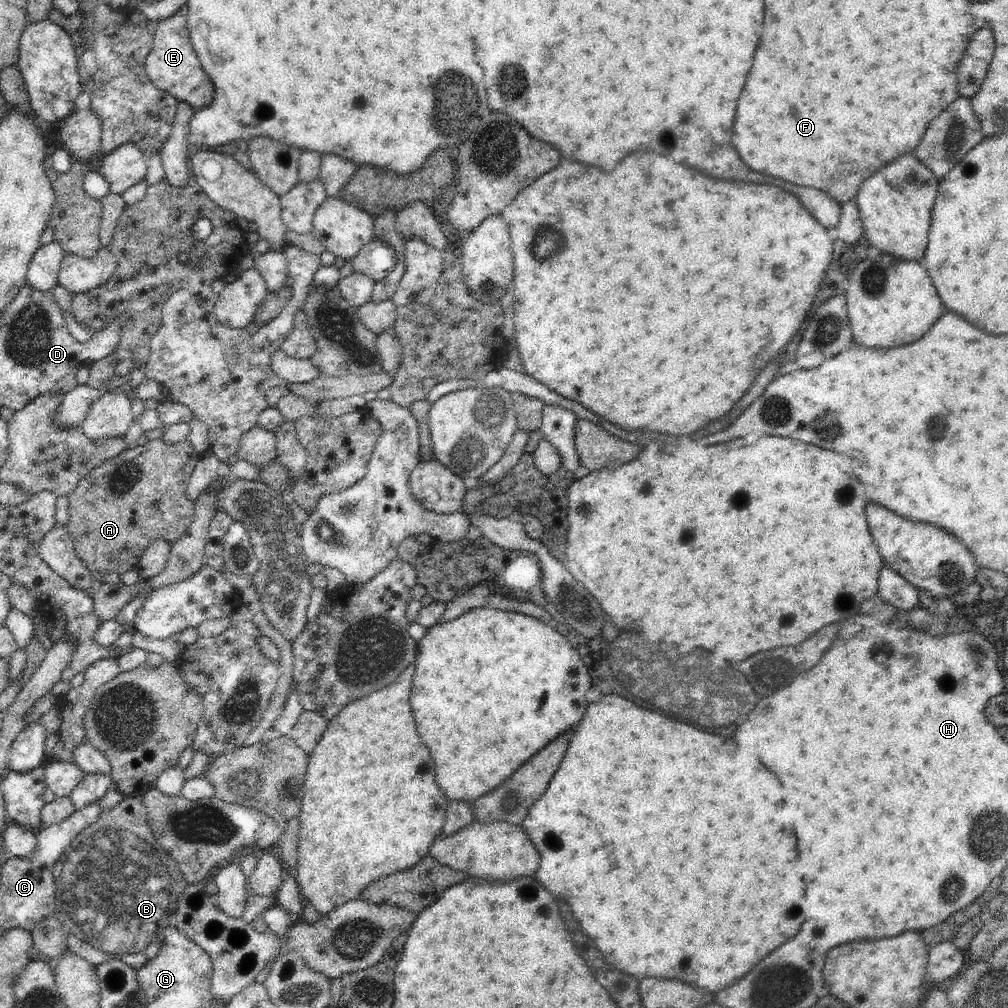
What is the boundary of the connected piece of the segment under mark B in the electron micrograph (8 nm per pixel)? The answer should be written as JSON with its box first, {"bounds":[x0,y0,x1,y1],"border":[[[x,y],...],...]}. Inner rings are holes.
{"bounds":[52,796,190,958],"border":[[[142,796],[125,797],[116,808],[103,812],[100,820],[80,832],[52,866],[56,888],[55,916],[66,932],[93,948],[108,952],[111,958],[122,957],[124,953],[142,954],[150,944],[164,941],[164,934],[173,926],[178,898],[190,883],[184,880],[172,856],[160,848],[148,828],[147,819]]]}

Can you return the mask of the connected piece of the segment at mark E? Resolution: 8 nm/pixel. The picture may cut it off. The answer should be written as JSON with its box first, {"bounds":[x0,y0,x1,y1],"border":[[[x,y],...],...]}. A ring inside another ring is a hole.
{"bounds":[146,6,215,112],"border":[[[188,6],[157,24],[153,45],[146,57],[146,74],[156,88],[169,92],[178,102],[184,101],[194,112],[207,109],[214,100],[215,86],[204,72],[189,37]]]}

